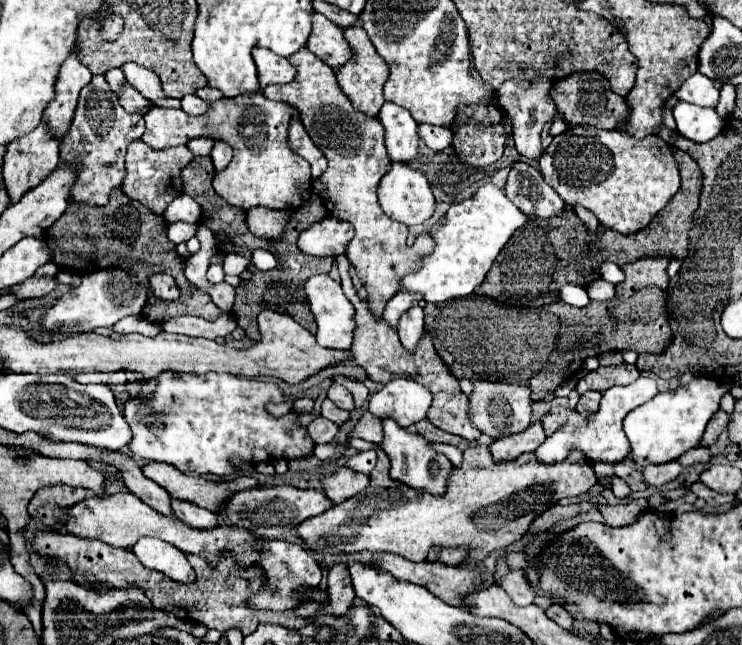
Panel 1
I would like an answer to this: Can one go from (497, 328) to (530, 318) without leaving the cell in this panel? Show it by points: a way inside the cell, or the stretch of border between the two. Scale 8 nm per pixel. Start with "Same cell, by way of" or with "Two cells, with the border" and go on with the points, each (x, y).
Same cell, by way of (514, 323)

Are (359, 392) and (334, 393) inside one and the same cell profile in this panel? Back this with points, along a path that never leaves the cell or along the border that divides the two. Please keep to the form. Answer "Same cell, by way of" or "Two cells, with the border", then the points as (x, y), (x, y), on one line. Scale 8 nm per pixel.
Two cells, with the border (334, 382), (343, 384), (347, 388), (347, 391), (349, 391), (349, 393), (351, 393), (351, 395), (353, 396), (354, 407)

